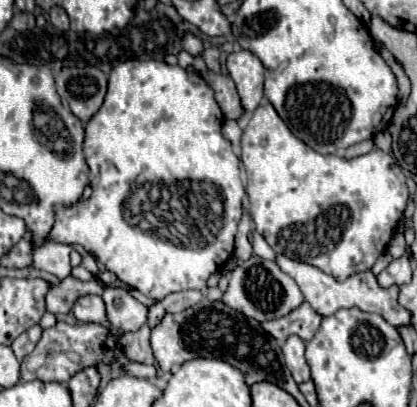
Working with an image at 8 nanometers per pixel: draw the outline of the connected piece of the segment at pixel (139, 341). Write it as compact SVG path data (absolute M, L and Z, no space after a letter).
M143 325L141 329L131 331L131 333L121 333L119 343L121 343L127 359L137 361L137 363L147 363L147 365L155 363L155 357L153 357L151 345L149 345L149 327L147 325Z

